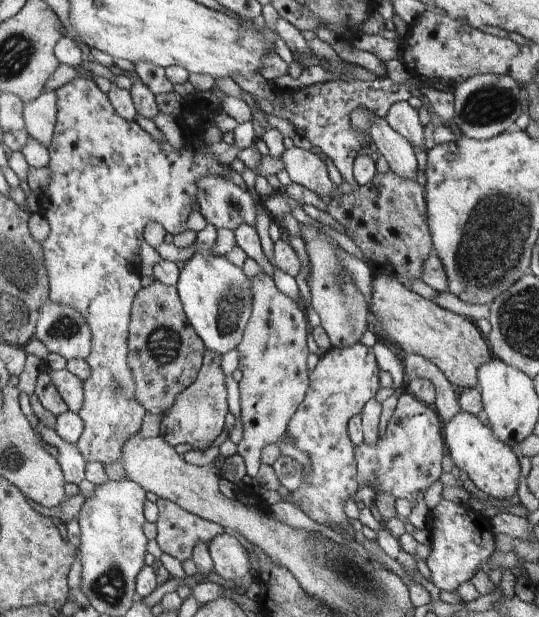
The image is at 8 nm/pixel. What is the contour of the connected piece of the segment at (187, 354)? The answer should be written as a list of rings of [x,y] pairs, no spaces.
[[[154,281],[136,296],[131,306],[130,368],[134,374],[138,402],[153,414],[163,414],[199,377],[207,346],[200,340],[187,318],[183,302],[178,298],[175,286]]]

